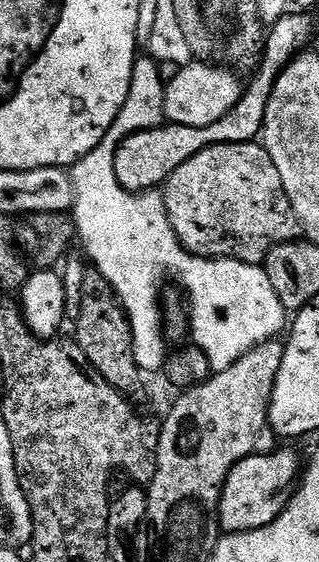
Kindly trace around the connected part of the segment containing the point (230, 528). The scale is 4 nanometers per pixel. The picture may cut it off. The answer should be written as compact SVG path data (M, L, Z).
M280 451L277 455L247 455L228 472L226 485L220 498L220 530L237 535L243 531L262 529L270 525L288 508L296 493L302 475L302 459L292 451Z

